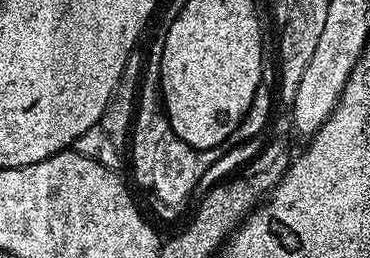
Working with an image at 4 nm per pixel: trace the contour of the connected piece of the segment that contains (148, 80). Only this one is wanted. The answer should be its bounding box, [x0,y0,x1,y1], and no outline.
[130,42,216,220]

